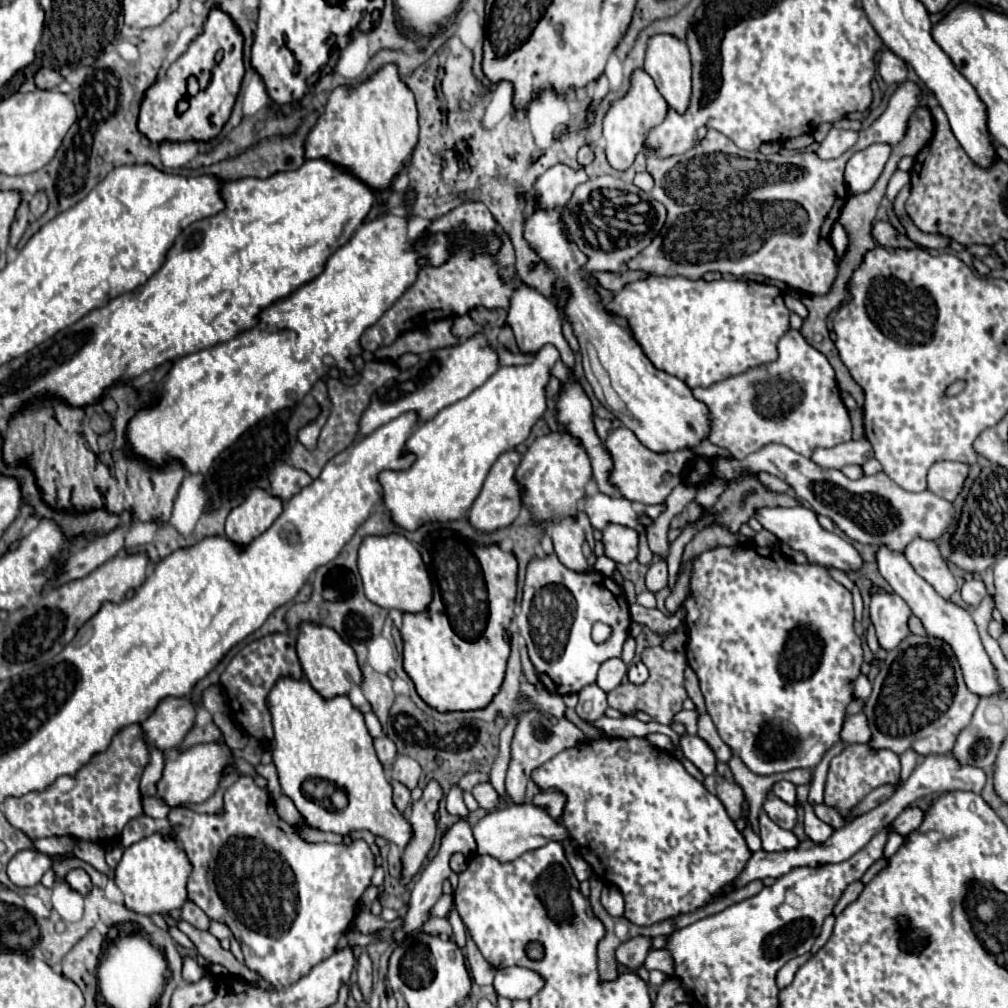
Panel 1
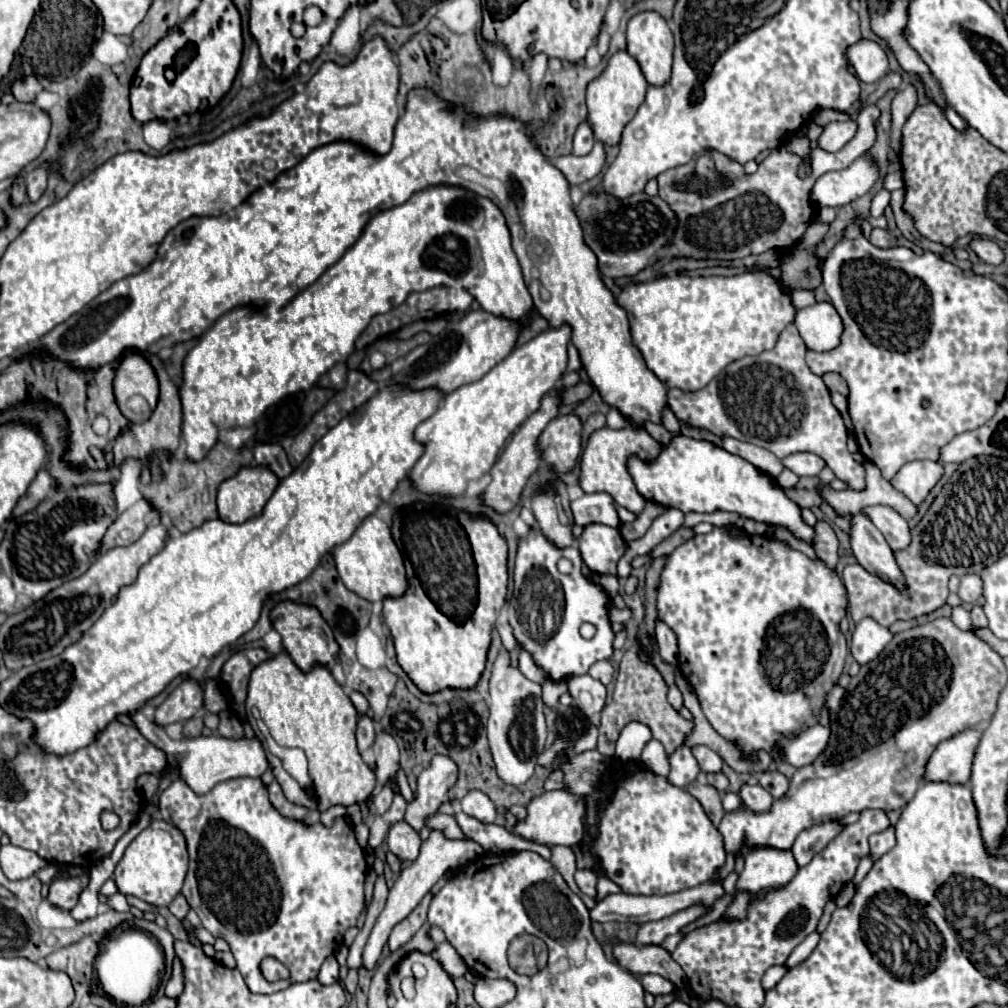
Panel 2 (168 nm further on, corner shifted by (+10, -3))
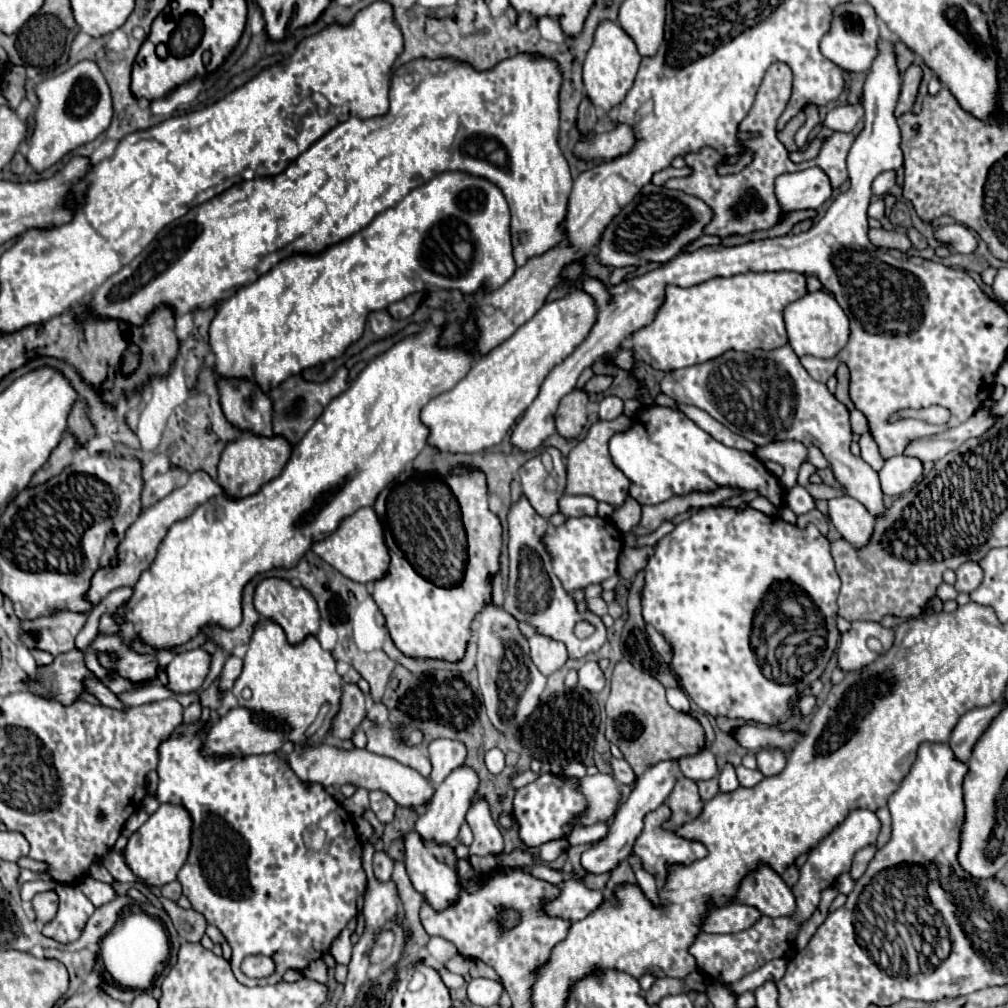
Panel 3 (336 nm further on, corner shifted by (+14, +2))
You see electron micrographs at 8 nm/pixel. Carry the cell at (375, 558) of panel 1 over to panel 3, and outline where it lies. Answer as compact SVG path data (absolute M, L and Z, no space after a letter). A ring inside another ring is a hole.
M363 507L355 511L351 517L347 517L339 529L329 535L323 541L317 541L313 545L313 551L331 567L341 571L347 579L353 579L357 583L369 583L385 577L385 571L389 569L389 551L385 547L381 523L373 511L373 507Z

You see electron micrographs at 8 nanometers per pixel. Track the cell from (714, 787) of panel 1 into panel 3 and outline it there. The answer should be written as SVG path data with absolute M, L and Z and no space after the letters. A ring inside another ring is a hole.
M683 775L677 779L675 789L669 795L667 803L671 803L671 811L673 811L671 821L665 823L667 829L681 827L683 823L697 819L697 815L701 815L703 805L705 805L705 801L699 795L697 783L693 783L693 779L685 779Z

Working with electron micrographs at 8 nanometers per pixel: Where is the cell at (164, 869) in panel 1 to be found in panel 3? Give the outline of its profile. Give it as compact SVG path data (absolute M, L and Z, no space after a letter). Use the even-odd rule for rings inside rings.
M163 803L127 841L123 857L127 867L147 885L163 887L177 879L179 869L187 861L191 847L191 817L179 805Z

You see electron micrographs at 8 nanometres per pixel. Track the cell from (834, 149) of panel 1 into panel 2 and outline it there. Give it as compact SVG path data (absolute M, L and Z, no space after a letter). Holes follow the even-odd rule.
M855 120L831 122L823 130L823 134L819 138L819 146L827 152L837 152L855 136L855 132L857 132L857 122Z

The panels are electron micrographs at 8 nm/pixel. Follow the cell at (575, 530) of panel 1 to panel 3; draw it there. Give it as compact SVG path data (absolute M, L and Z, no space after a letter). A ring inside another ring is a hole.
M545 448L540 454L529 459L521 471L521 487L531 507L545 519L559 511L559 499L565 493L566 479L563 471L554 472L550 453Z

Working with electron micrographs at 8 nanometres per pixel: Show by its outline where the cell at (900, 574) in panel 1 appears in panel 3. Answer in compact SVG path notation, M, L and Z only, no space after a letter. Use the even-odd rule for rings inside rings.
M849 495L829 499L829 519L841 537L853 547L865 547L873 535L873 517Z

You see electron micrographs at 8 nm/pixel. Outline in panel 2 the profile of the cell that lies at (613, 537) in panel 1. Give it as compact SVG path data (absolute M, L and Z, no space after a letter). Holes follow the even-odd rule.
M587 524L577 538L583 562L595 574L615 574L617 562L625 554L625 540L617 528L605 524Z

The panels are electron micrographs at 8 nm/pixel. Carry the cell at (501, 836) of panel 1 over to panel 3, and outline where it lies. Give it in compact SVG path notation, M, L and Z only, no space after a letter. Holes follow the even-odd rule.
M585 775L579 779L581 783L581 793L585 795L585 811L573 819L573 825L577 827L589 827L599 821L607 821L615 815L617 811L617 799L619 799L619 789L617 783L611 775Z

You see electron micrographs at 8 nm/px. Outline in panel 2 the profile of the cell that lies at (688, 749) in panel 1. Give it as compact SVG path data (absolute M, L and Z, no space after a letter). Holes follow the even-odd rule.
M687 746L677 748L677 752L673 752L673 756L669 756L669 766L671 766L671 770L667 774L667 782L671 782L673 786L679 786L679 788L685 788L687 784L691 784L699 774L697 760L693 760L691 748L687 748Z

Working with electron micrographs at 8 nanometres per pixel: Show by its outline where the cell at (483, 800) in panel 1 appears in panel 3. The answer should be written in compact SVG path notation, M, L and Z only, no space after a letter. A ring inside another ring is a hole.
M477 797L471 803L465 821L473 831L469 855L497 855L503 851L503 837L497 823L491 817L489 803L485 801L485 797Z

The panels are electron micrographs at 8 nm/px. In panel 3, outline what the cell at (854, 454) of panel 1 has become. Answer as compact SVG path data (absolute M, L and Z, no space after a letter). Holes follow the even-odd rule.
M775 441L775 443L769 443L769 445L763 445L757 449L755 453L761 461L775 461L779 463L785 473L781 477L783 481L783 487L785 489L791 489L795 483L797 483L797 471L801 467L803 461L807 461L807 447L803 443L797 443L797 441Z

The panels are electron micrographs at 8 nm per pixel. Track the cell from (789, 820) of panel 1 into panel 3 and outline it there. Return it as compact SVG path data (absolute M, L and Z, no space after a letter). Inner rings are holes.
M739 765L735 771L737 771L737 779L739 779L741 787L755 787L763 779L761 771L757 771L757 769L751 771L751 769L745 769L743 765Z

